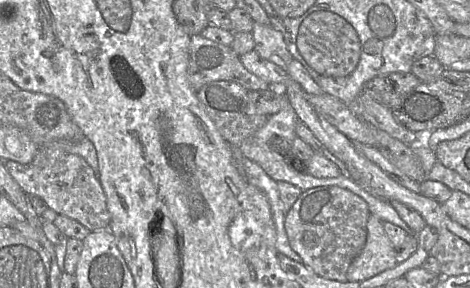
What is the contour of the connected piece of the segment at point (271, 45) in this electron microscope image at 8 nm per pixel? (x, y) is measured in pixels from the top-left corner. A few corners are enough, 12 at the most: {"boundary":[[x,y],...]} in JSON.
{"boundary":[[254,22],[259,56],[286,70],[294,59],[281,32]]}

